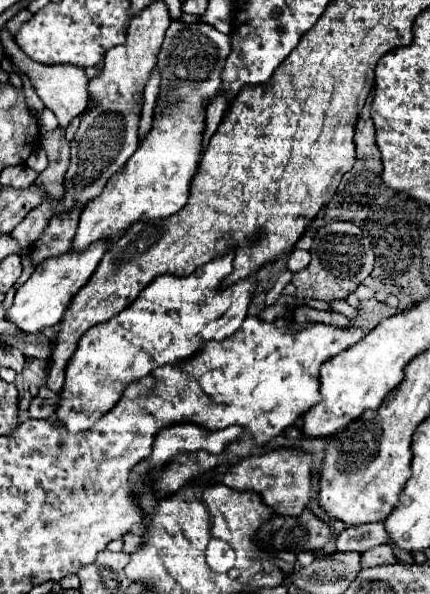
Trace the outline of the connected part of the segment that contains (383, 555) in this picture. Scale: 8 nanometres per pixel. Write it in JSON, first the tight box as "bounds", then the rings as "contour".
{"bounds":[361,544,397,568],"contour":[[[389,544],[375,546],[375,548],[367,550],[367,552],[363,552],[361,556],[363,556],[363,558],[361,558],[361,566],[363,566],[363,568],[379,566],[379,564],[391,564],[391,562],[395,562],[395,560],[397,560],[397,558],[393,556],[393,552],[391,552],[391,546],[389,546]]]}

